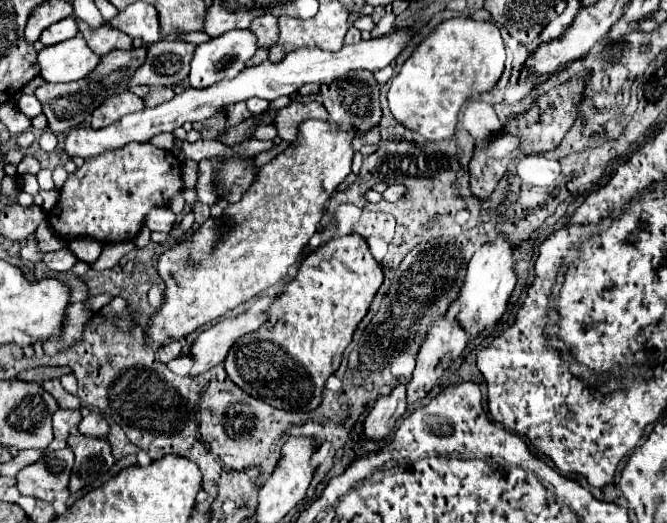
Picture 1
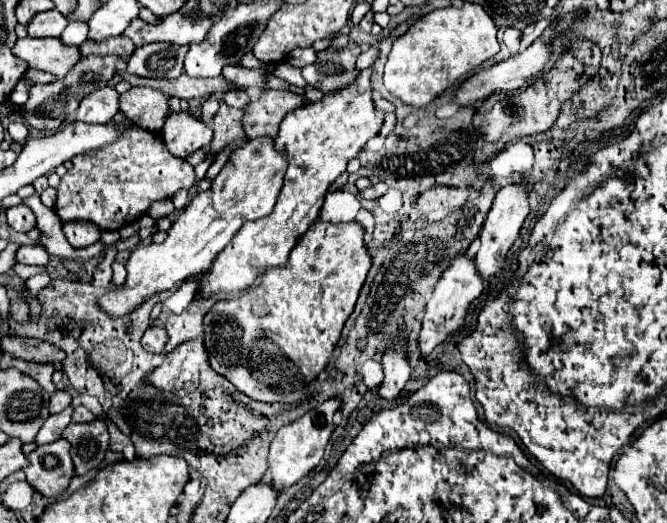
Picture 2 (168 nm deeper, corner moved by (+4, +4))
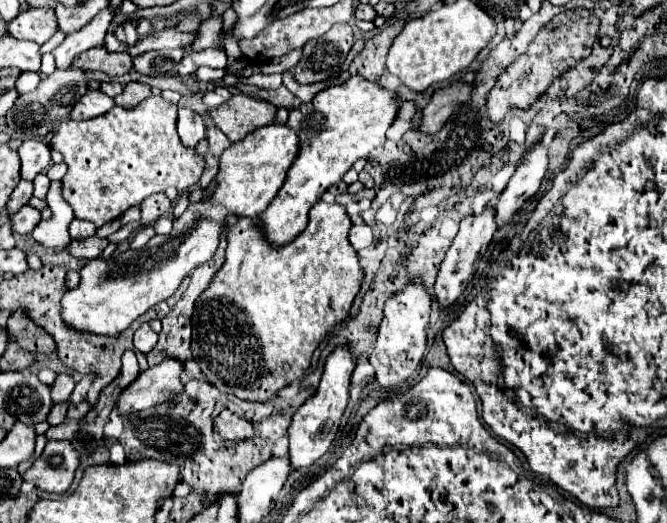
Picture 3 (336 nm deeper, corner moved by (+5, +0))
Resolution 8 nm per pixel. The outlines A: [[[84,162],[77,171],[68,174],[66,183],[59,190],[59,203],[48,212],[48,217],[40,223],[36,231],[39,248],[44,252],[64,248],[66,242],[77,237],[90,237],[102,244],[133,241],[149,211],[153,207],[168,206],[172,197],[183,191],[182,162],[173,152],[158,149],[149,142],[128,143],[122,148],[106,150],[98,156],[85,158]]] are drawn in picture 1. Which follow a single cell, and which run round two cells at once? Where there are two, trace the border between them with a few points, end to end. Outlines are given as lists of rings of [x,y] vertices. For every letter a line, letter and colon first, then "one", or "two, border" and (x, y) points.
A: two, border (45, 220), (50, 228), (65, 242)

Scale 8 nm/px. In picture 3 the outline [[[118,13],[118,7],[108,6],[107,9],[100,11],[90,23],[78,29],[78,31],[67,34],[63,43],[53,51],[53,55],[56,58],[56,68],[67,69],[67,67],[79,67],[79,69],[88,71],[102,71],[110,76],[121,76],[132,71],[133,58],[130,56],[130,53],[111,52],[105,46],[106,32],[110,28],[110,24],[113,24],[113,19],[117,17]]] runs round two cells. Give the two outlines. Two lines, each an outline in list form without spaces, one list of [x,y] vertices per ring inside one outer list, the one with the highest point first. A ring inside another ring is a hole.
[[[108,6],[107,9],[100,11],[90,23],[78,31],[67,34],[63,43],[53,51],[56,58],[56,68],[67,69],[67,67],[71,67],[71,62],[75,57],[81,53],[88,51],[88,49],[105,46],[106,32],[118,13],[118,7]]]
[[[106,46],[88,49],[71,62],[71,67],[88,71],[102,71],[110,76],[121,76],[133,70],[133,58],[130,53],[111,52]]]

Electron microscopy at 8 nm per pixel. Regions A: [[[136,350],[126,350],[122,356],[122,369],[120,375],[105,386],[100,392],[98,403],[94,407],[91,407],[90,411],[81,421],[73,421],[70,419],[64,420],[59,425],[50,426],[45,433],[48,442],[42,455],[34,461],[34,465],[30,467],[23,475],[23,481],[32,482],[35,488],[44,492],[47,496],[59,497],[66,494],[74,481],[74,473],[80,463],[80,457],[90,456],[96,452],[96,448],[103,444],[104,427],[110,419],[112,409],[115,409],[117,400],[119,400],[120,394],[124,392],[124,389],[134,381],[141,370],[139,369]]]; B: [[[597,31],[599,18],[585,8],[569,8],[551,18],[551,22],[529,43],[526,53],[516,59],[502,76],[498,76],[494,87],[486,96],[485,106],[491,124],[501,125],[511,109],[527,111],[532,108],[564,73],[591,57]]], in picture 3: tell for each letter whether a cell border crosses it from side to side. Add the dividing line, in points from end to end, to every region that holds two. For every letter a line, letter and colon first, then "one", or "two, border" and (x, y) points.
A: two, border (48, 440), (66, 439), (80, 456)
B: one

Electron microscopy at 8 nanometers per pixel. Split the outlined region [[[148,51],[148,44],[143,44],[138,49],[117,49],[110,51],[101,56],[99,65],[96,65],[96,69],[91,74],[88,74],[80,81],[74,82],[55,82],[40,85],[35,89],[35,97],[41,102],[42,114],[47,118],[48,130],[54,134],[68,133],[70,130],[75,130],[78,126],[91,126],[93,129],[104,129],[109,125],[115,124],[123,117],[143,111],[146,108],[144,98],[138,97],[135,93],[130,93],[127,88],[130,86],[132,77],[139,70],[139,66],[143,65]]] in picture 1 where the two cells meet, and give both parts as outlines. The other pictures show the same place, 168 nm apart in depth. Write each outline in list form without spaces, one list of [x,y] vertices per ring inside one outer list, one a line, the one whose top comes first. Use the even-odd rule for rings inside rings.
[[[143,44],[138,49],[117,49],[101,56],[99,65],[91,74],[88,74],[80,81],[55,82],[40,85],[35,89],[35,97],[41,102],[42,114],[47,118],[48,130],[54,134],[68,133],[78,126],[88,126],[91,122],[92,114],[108,99],[127,91],[132,77],[143,65],[148,51],[148,44]]]
[[[126,91],[103,101],[93,112],[89,126],[93,129],[104,129],[120,121],[123,117],[143,111],[145,108],[144,98]]]

